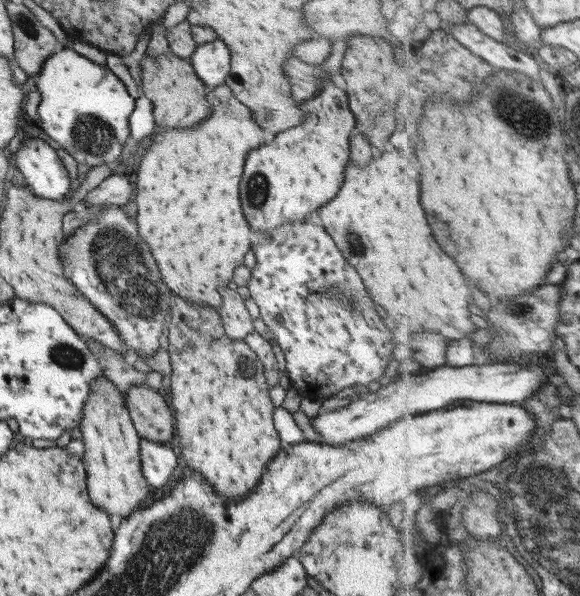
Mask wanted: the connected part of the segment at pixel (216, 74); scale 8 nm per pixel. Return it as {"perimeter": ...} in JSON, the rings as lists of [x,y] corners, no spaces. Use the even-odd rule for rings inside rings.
{"perimeter":[[[216,38],[198,45],[188,61],[208,90],[224,83],[224,79],[228,77],[230,52],[222,39]]]}

